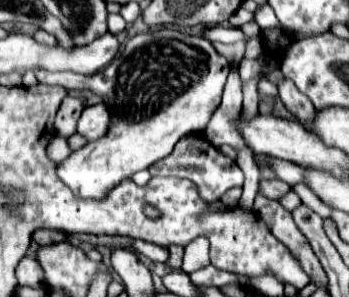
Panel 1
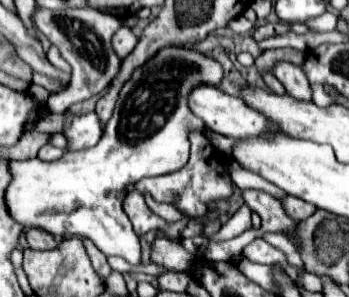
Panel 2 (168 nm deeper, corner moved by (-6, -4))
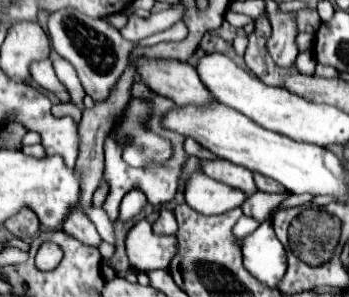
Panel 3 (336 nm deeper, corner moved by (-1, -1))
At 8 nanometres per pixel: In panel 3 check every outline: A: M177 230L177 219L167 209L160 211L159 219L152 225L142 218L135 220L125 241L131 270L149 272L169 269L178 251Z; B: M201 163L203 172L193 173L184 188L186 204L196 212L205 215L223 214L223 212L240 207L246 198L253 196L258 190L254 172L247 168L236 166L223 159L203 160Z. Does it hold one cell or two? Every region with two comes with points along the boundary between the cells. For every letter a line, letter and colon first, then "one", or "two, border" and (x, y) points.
A: two, border (152, 225), (152, 229), (157, 233), (175, 235)
B: two, border (202, 173), (204, 172), (213, 179), (220, 180), (237, 188), (246, 197)

